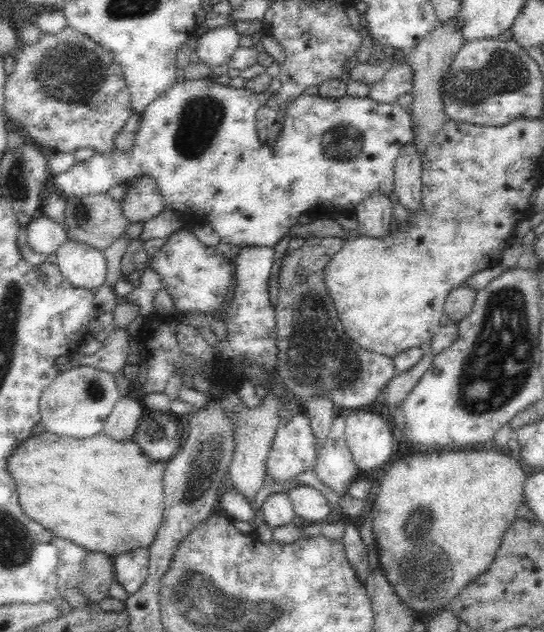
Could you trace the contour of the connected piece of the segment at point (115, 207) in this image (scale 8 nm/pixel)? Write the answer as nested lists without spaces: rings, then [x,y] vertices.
[[[107,193],[67,197],[64,226],[66,226],[68,239],[104,251],[126,232],[129,222],[122,214],[120,201],[111,198]]]

